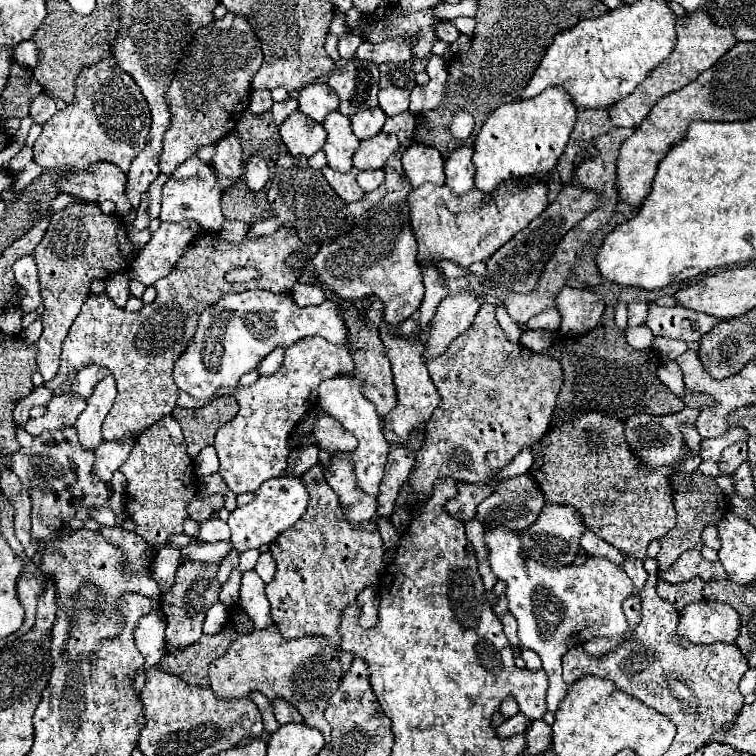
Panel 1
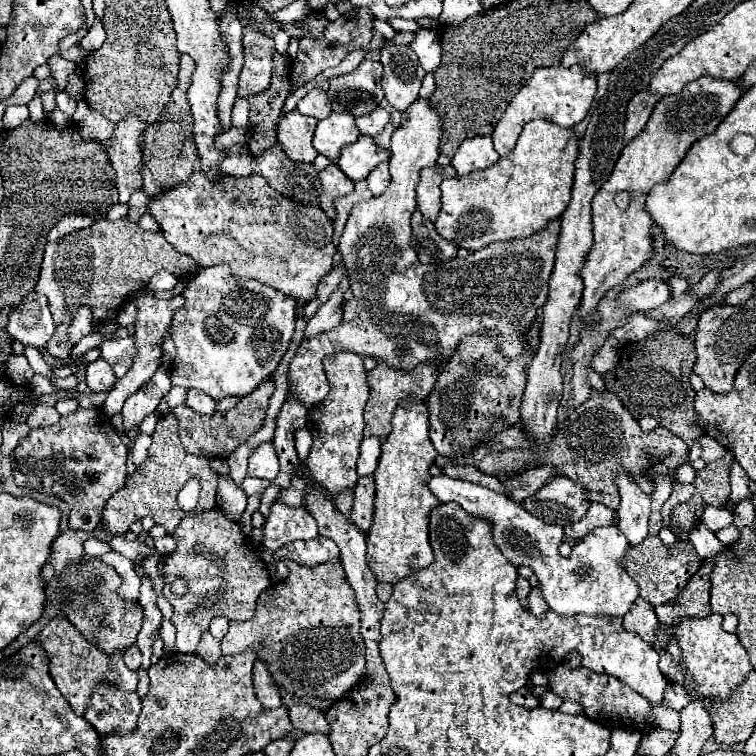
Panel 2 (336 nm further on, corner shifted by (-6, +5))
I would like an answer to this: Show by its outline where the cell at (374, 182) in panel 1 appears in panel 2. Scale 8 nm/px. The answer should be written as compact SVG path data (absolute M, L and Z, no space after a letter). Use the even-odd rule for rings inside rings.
M382 162L382 164L378 164L372 172L370 172L370 176L366 178L368 180L368 186L370 186L370 190L372 190L372 194L374 196L380 196L386 188L388 188L388 184L390 184L390 172L388 172L388 162Z

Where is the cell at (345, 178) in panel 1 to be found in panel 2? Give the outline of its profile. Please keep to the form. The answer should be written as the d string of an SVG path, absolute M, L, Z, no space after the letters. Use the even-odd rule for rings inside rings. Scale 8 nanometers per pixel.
M334 162L320 172L320 180L322 180L320 208L328 214L328 218L334 220L336 218L334 200L348 196L348 192L352 192L352 188L354 188L354 182L348 180L348 176L344 176L344 172L340 172Z

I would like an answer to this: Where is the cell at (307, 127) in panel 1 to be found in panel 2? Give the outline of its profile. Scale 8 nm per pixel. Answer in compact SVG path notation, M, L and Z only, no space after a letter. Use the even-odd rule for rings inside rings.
M298 110L284 114L278 122L278 128L276 128L280 148L292 160L314 162L314 158L318 156L316 148L312 146L314 130L316 130L316 118L302 116Z

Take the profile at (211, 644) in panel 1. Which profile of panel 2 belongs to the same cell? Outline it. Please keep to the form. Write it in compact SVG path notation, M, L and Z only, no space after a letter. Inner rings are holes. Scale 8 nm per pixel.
M206 630L206 632L202 634L202 640L200 640L200 644L198 644L196 654L198 654L204 662L214 664L214 662L220 660L220 656L222 656L222 652L220 652L220 640L216 640L216 638Z

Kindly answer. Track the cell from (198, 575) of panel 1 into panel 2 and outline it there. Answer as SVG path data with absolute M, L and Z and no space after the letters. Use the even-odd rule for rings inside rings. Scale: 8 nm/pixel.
M218 508L206 510L200 516L186 516L176 528L174 538L178 540L178 548L164 558L164 568L162 568L166 582L164 596L174 608L172 624L176 626L176 644L174 644L176 652L196 654L200 636L202 632L208 630L208 624L212 618L226 616L228 620L250 620L254 616L256 600L270 586L270 576L258 552L252 548L252 544L242 534L240 526L228 520Z

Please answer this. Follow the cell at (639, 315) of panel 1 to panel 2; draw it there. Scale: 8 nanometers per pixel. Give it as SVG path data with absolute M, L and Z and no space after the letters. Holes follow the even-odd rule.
M646 280L634 288L626 288L618 294L618 304L628 310L648 312L670 300L670 288L662 280Z

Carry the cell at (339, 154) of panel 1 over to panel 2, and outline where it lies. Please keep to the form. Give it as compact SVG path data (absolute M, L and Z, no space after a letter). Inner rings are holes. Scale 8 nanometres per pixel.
M332 112L328 118L320 120L314 132L314 148L336 162L340 150L346 144L354 144L360 138L360 132L354 124L354 116Z

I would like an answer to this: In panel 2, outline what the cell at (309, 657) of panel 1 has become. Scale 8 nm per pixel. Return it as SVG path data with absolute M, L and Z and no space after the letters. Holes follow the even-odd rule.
M284 560L290 574L286 580L272 584L258 598L258 608L252 620L230 622L228 634L222 638L222 656L236 656L246 648L254 650L258 660L264 660L276 684L298 696L298 698L320 698L336 700L346 694L364 676L364 644L358 632L360 612L356 606L354 590L342 584L342 564L340 560L320 564L316 568L306 568L306 564L296 564L294 560Z

